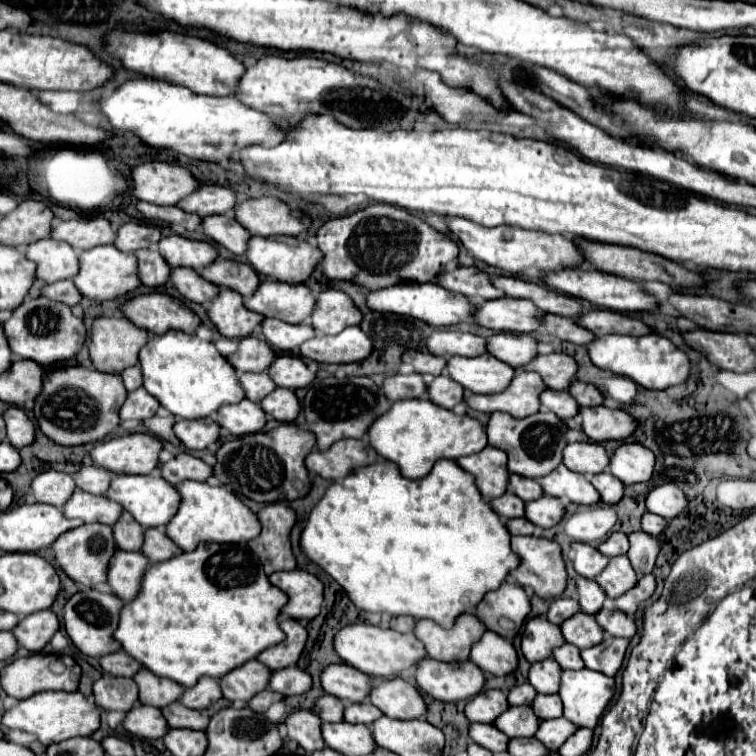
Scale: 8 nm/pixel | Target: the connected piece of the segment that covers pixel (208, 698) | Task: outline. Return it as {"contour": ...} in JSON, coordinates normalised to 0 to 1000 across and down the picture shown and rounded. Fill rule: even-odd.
{"contour":[[[265,897],[259,907],[243,913],[238,929],[249,937],[257,937],[257,939],[270,939],[275,937],[278,931],[283,931],[286,926],[294,923],[294,915],[291,915],[291,905],[283,899],[283,897]]]}

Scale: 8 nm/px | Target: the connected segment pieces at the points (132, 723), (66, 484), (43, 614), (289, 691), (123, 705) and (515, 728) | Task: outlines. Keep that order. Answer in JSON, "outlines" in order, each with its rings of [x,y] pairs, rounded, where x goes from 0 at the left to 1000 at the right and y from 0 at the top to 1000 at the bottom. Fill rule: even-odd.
{"outlines":[[[[180,931],[164,950],[164,963],[169,968],[175,968],[177,974],[185,976],[214,976],[217,968],[225,966],[222,955],[217,955],[217,947],[212,942],[212,937],[204,934],[190,934],[190,931]]],[[[74,622],[56,624],[42,638],[42,653],[48,664],[61,664],[77,672],[87,667],[90,656],[95,656],[98,648],[101,648],[101,640],[95,630],[85,624],[74,624]]],[[[53,807],[48,812],[40,812],[26,820],[26,825],[19,831],[19,841],[26,854],[32,854],[40,862],[53,862],[69,841],[77,836],[79,823],[69,807]]],[[[381,881],[376,886],[360,889],[357,910],[362,915],[373,915],[378,921],[402,918],[402,915],[407,915],[413,910],[413,897],[407,894],[407,889],[397,886],[394,881]]],[[[138,894],[124,905],[124,923],[135,939],[169,942],[183,929],[183,910],[175,897]]],[[[675,934],[653,960],[675,976],[704,976],[709,960],[714,960],[714,950],[709,950],[701,934]]]]}

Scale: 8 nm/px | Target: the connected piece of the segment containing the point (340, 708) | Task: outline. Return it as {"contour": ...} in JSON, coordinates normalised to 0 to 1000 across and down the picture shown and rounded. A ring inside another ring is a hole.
{"contour":[[[426,921],[418,934],[415,942],[429,952],[429,955],[452,955],[455,952],[455,929],[450,929],[444,921]]]}

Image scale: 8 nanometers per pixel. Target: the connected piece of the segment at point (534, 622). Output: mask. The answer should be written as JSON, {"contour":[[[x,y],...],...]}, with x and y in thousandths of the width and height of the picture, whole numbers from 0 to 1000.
{"contour":[[[704,817],[693,828],[690,839],[690,862],[698,876],[714,876],[730,870],[730,862],[743,854],[749,847],[741,836],[741,828],[725,823],[722,817]]]}

